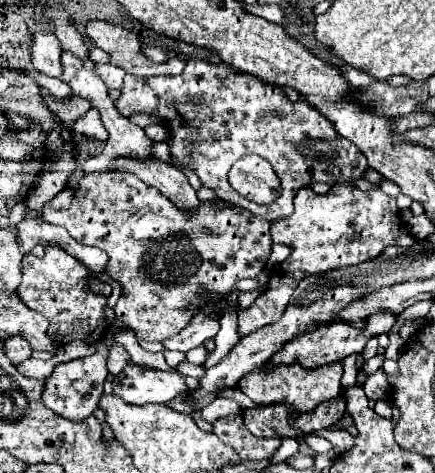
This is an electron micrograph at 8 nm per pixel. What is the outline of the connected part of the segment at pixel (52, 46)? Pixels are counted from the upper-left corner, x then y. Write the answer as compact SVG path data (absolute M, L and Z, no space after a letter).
M41 32L35 36L35 40L31 44L31 60L33 60L33 68L37 72L51 76L51 78L61 78L61 74L63 74L61 54L63 54L61 44L53 34Z

